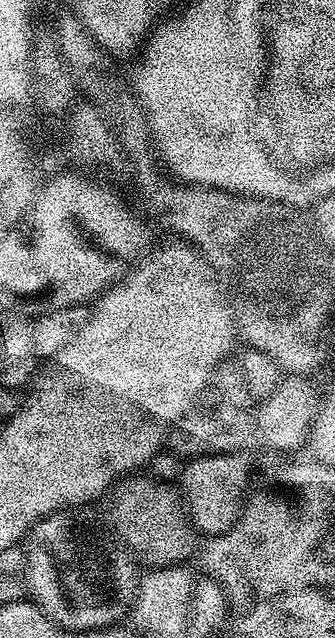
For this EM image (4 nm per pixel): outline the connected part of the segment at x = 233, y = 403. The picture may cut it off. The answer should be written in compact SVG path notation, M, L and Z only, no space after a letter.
M235 360L220 362L206 383L202 395L168 430L166 445L181 459L213 457L216 453L243 450L254 433L254 399L246 391L246 379Z

